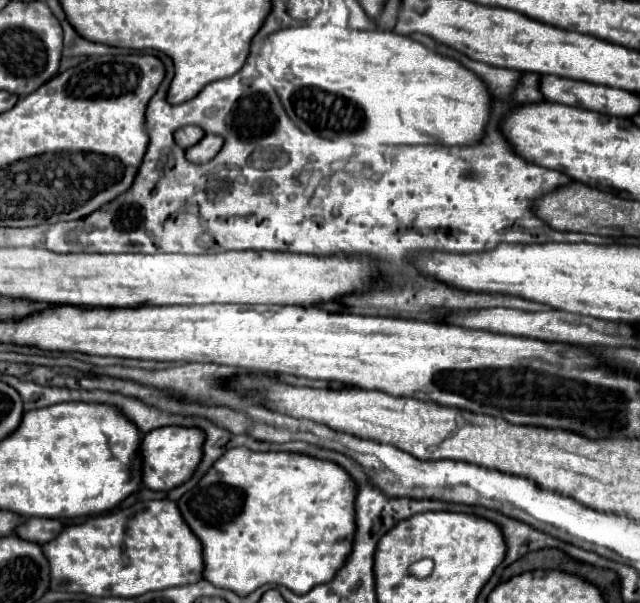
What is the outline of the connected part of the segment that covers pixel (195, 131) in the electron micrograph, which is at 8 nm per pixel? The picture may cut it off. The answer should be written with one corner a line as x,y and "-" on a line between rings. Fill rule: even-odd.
184,126
180,128
174,138
176,138
176,144
182,146
182,148
190,148
194,146
196,142
200,142
200,138
204,136
204,130
200,126

